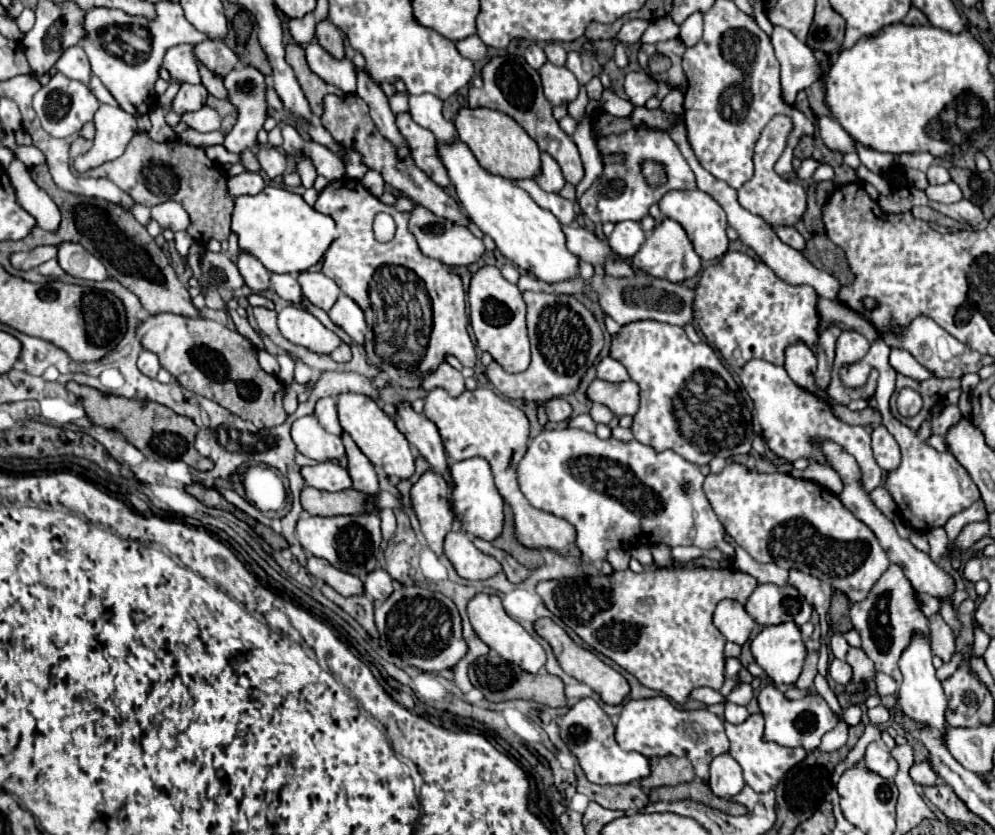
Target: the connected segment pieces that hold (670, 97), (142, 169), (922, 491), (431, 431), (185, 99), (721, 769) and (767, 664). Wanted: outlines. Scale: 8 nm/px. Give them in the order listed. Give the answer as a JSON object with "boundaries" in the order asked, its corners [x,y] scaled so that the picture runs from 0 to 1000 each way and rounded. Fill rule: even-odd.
{"boundaries":[[[[674,105],[674,110],[664,120],[664,129],[674,137],[686,137],[686,113]]],[[[138,158],[128,172],[124,187],[116,189],[114,194],[106,194],[104,199],[87,208],[95,213],[114,216],[124,230],[130,230],[136,242],[150,249],[166,240],[176,240],[184,244],[184,249],[192,259],[192,271],[188,273],[188,278],[202,295],[206,295],[212,285],[224,290],[232,280],[230,263],[234,254],[234,237],[228,235],[228,211],[222,196],[206,187],[204,177],[196,177],[182,170],[158,172],[150,168],[146,158]]],[[[881,405],[869,431],[883,443],[883,460],[881,460],[881,469],[879,469],[879,479],[881,479],[881,489],[883,493],[887,496],[887,510],[895,517],[895,522],[902,527],[904,537],[906,537],[906,544],[908,544],[908,551],[906,551],[906,558],[897,565],[891,568],[889,572],[889,584],[893,587],[893,592],[897,592],[897,596],[906,596],[902,601],[902,608],[904,608],[904,618],[908,623],[914,625],[914,630],[918,635],[924,635],[924,637],[934,637],[938,632],[944,632],[944,630],[950,630],[950,625],[974,608],[978,601],[984,599],[984,589],[982,589],[982,582],[978,580],[978,575],[974,572],[974,568],[970,565],[970,560],[954,544],[954,541],[942,541],[938,539],[936,534],[930,532],[930,527],[936,522],[936,510],[934,505],[928,505],[928,510],[924,515],[916,515],[914,510],[906,508],[897,496],[895,496],[895,489],[893,489],[893,477],[899,467],[899,450],[902,446],[897,443],[897,438],[893,436],[893,422],[895,417],[885,407]]],[[[409,481],[399,486],[397,505],[399,505],[399,513],[411,527],[411,532],[419,537],[421,546],[425,546],[433,556],[433,560],[449,575],[451,584],[455,587],[455,572],[451,565],[449,544],[447,544],[445,527],[441,522],[439,510],[433,503],[429,503],[425,496],[415,493],[415,489]]],[[[182,101],[180,113],[176,115],[176,122],[174,122],[174,132],[178,137],[200,132],[206,125],[208,115],[210,110],[204,101]]],[[[725,903],[715,913],[715,932],[713,932],[713,944],[717,946],[719,953],[723,956],[735,956],[745,949],[749,941],[745,917],[737,905]]],[[[797,745],[769,750],[755,766],[755,781],[759,786],[759,793],[779,819],[799,817],[811,786],[805,757]]]]}

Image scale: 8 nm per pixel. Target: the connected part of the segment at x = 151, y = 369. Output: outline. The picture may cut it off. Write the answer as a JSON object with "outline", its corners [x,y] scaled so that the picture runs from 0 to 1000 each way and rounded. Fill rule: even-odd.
{"outline":[[[144,419],[144,422],[142,422],[138,438],[140,438],[140,443],[142,443],[146,450],[150,450],[150,453],[158,453],[158,446],[162,443],[162,436],[160,436],[160,431],[158,431],[158,424],[154,424],[154,422],[150,422],[150,419]]]}

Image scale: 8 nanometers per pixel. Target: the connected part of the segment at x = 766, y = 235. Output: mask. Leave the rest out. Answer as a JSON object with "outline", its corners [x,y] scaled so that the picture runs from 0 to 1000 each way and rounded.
{"outline":[[[686,144],[678,146],[678,149],[672,153],[670,160],[672,160],[674,168],[682,175],[684,184],[688,187],[688,192],[690,192],[692,199],[694,199],[694,204],[698,206],[701,225],[707,228],[707,230],[711,230],[713,235],[717,235],[717,237],[725,244],[725,249],[727,249],[729,256],[731,256],[733,271],[743,280],[743,287],[745,287],[747,292],[751,292],[753,297],[757,297],[757,299],[761,302],[761,307],[763,307],[785,335],[789,335],[789,338],[793,338],[793,340],[813,340],[813,343],[817,343],[817,345],[821,347],[823,354],[833,357],[833,359],[839,359],[839,357],[841,357],[841,350],[843,350],[845,340],[843,340],[835,328],[831,328],[831,326],[827,326],[827,323],[821,323],[813,311],[807,309],[805,302],[801,302],[799,297],[793,297],[789,290],[785,290],[783,283],[779,280],[779,275],[777,275],[773,268],[769,268],[769,263],[765,263],[765,259],[755,256],[753,251],[745,249],[745,244],[743,244],[743,240],[741,240],[741,228],[739,228],[739,225],[733,225],[733,220],[729,220],[727,216],[721,216],[715,206],[711,206],[711,204],[701,194],[701,189],[698,189],[694,175],[692,175],[692,170],[690,170],[690,160],[688,160]]]}

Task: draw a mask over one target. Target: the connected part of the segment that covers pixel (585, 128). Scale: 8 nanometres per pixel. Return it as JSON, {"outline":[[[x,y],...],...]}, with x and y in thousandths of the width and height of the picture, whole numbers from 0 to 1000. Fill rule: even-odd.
{"outline":[[[590,137],[580,146],[580,156],[576,160],[576,168],[582,177],[582,184],[584,184],[584,192],[588,199],[588,211],[580,220],[580,237],[582,237],[594,223],[594,218],[600,211],[604,211],[604,206],[606,206],[606,194],[602,189],[602,180],[600,180],[600,172],[596,168],[596,160],[594,160],[594,144]]]}

